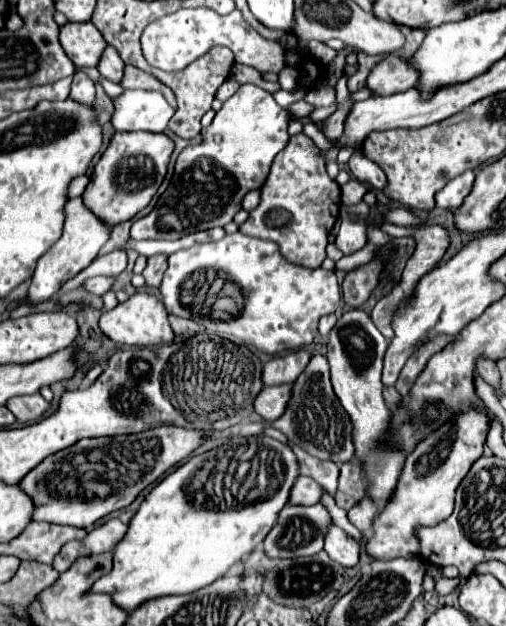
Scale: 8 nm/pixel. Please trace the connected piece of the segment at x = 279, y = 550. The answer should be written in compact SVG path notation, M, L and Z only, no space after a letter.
M322 504L314 506L284 506L278 514L274 528L264 538L264 554L268 558L300 558L300 556L314 556L314 552L322 550L322 540L326 532L326 524L332 518Z

